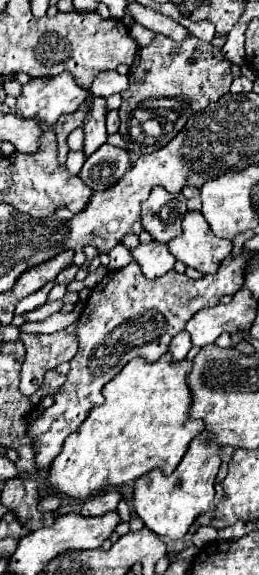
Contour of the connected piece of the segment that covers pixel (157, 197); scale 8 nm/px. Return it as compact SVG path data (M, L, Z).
M155 186L149 198L141 204L143 228L157 240L169 242L175 234L181 234L181 220L187 212L183 194L171 196L165 188Z

